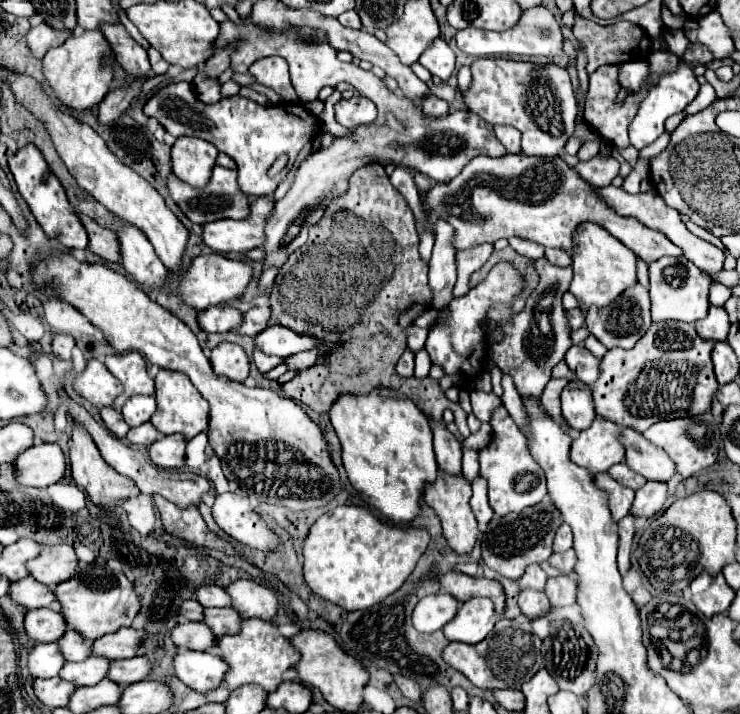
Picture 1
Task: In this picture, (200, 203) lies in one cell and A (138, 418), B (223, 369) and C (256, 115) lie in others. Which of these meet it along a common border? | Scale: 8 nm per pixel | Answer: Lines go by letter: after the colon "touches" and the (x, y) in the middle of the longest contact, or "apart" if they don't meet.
A: apart
B: apart
C: touches (239, 187)

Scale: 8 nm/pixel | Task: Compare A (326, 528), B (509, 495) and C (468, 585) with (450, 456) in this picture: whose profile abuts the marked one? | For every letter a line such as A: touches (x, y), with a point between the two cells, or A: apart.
A: apart
B: apart
C: apart

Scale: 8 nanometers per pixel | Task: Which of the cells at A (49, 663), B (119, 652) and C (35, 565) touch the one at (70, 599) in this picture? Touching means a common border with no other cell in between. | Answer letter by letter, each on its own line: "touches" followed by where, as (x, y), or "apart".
A: apart
B: touches (111, 632)
C: touches (66, 579)

